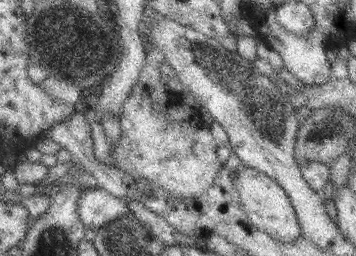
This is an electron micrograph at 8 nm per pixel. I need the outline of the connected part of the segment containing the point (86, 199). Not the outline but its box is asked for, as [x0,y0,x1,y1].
[77,186,133,231]

